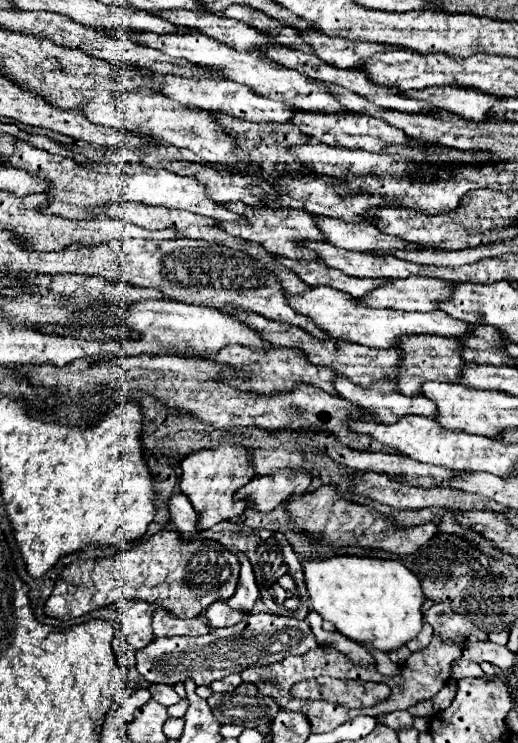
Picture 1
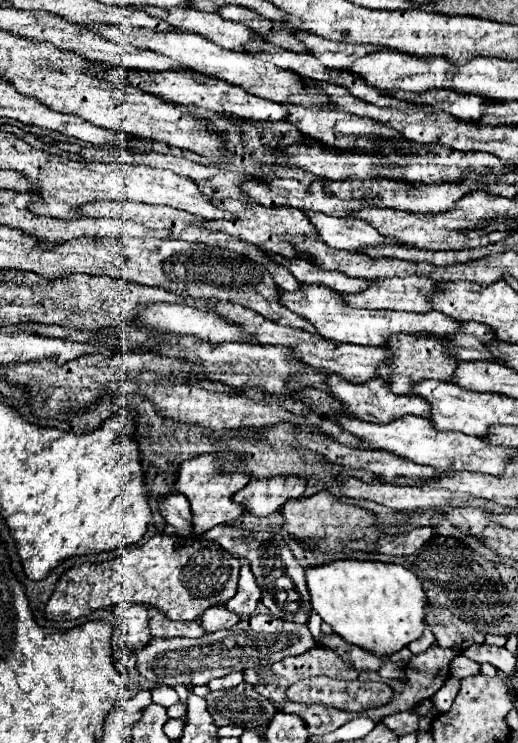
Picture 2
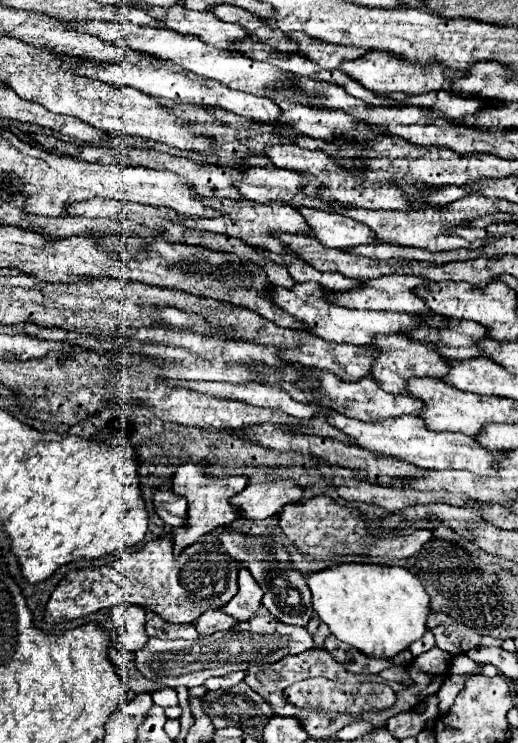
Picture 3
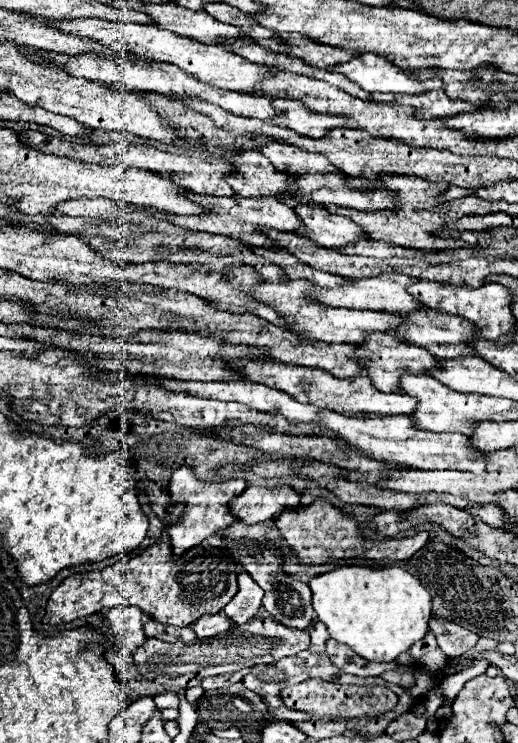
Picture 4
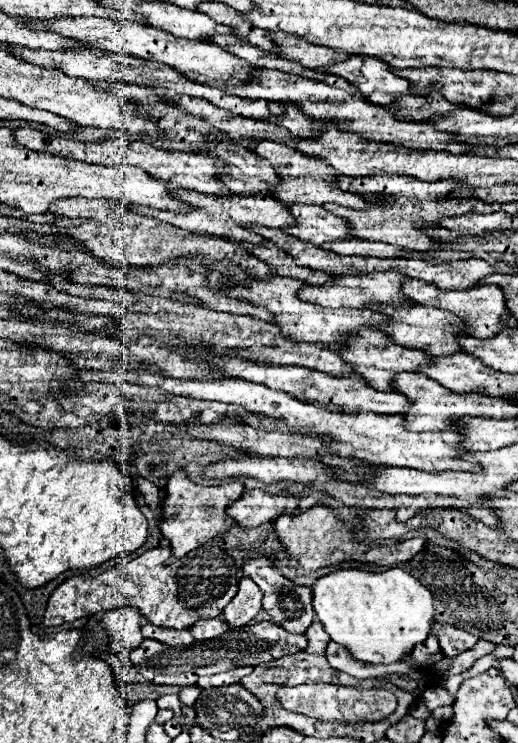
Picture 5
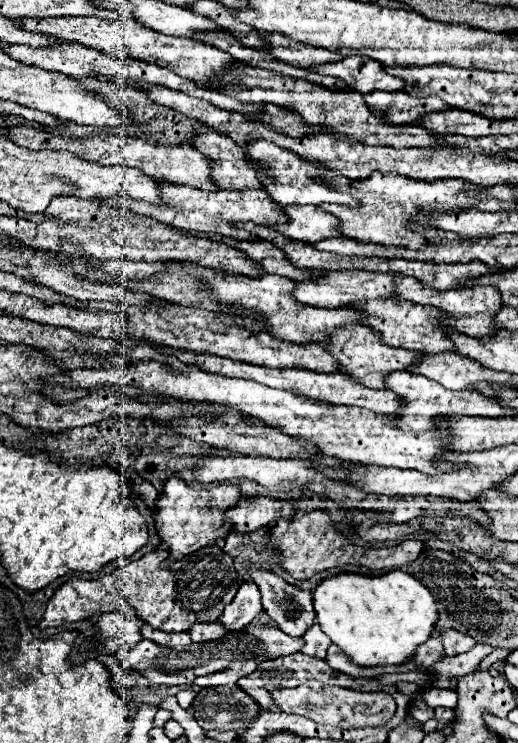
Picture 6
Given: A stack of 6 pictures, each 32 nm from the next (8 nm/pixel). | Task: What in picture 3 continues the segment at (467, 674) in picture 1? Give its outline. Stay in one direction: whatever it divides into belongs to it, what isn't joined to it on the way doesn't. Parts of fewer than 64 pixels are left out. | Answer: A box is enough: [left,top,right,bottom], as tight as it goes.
[450,654,478,676]

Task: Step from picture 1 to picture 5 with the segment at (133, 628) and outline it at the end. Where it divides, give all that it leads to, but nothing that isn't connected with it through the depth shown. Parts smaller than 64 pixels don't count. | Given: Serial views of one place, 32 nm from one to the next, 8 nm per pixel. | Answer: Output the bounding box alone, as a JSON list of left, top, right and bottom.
[102,606,142,652]

